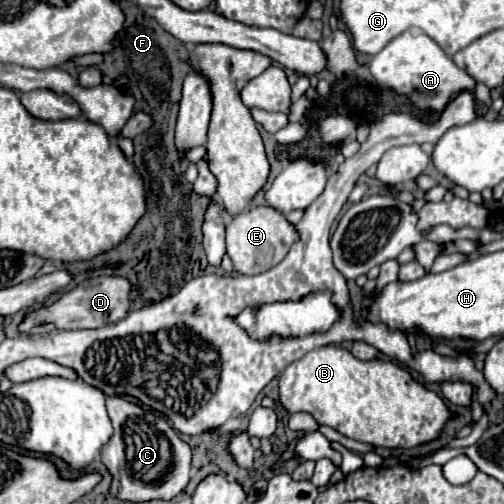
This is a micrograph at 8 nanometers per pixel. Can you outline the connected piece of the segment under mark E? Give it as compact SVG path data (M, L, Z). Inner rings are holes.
M272 207L248 209L234 217L226 227L226 251L234 261L234 269L244 275L258 275L278 265L298 239L300 233L296 225L292 225L282 211Z

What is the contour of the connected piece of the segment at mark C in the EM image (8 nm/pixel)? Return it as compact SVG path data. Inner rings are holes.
M118 395L106 397L108 417L114 425L114 435L102 447L102 463L112 473L112 495L128 501L172 499L190 479L190 447L184 443L176 429L162 417L146 411L142 405Z

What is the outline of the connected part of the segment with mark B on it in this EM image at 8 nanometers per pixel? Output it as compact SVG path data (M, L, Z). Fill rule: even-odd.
M336 345L312 349L302 359L290 363L280 373L280 401L290 413L308 411L318 423L330 425L360 443L386 449L414 449L430 443L440 437L444 425L456 415L432 389L412 379L410 371L402 365L392 361L360 361L348 349Z

